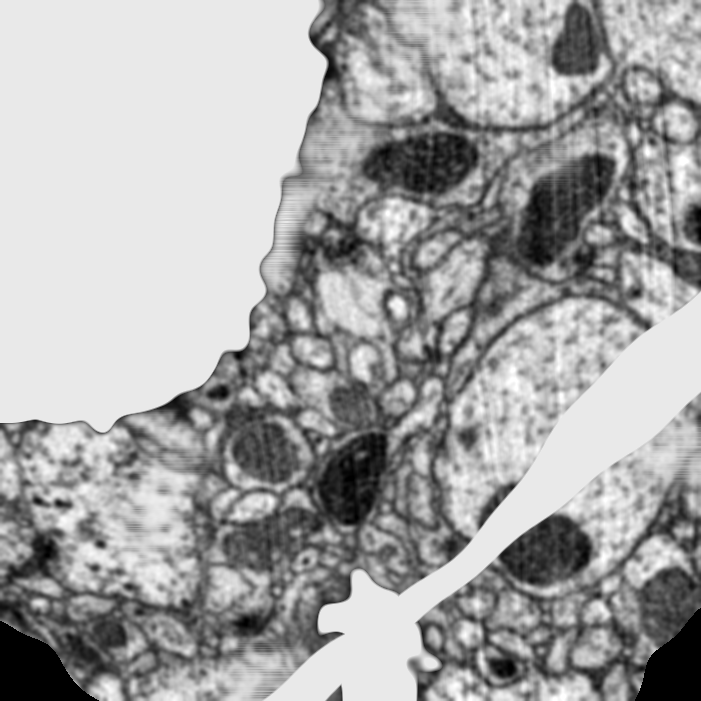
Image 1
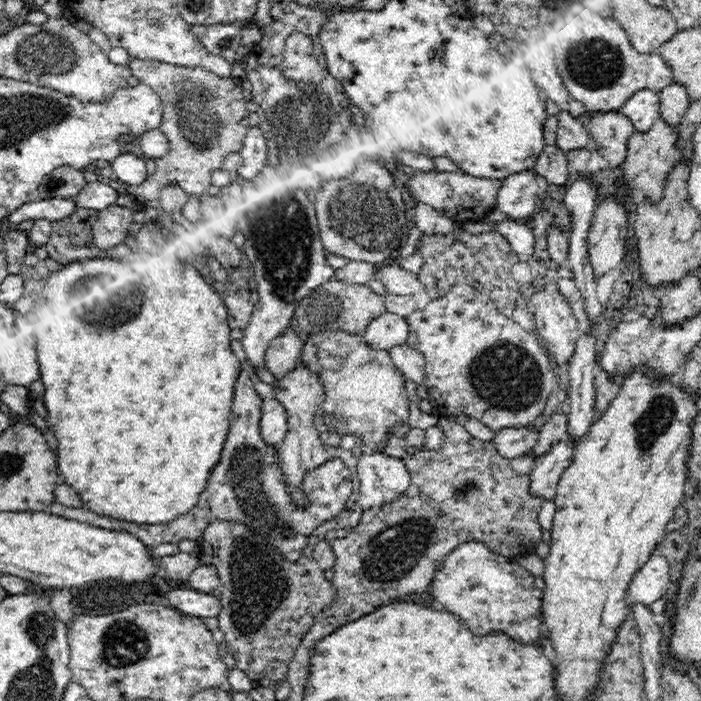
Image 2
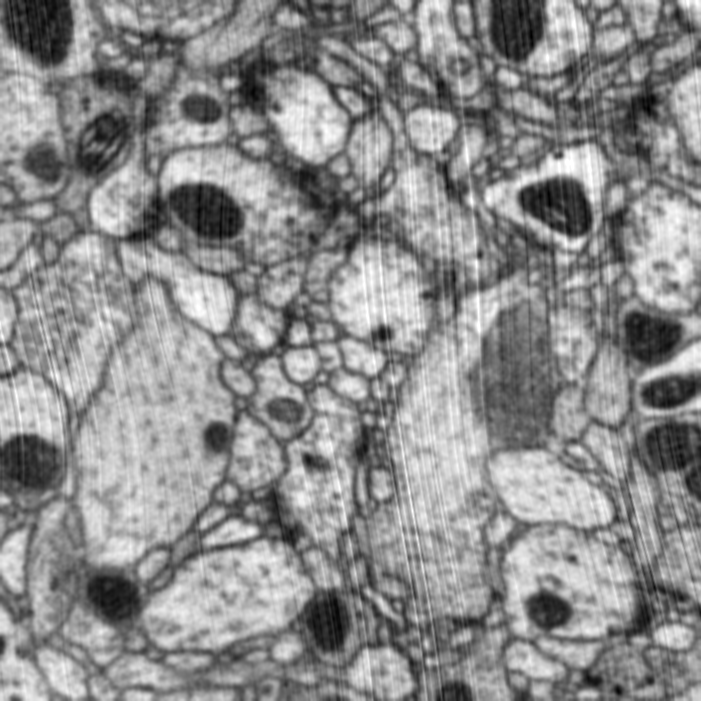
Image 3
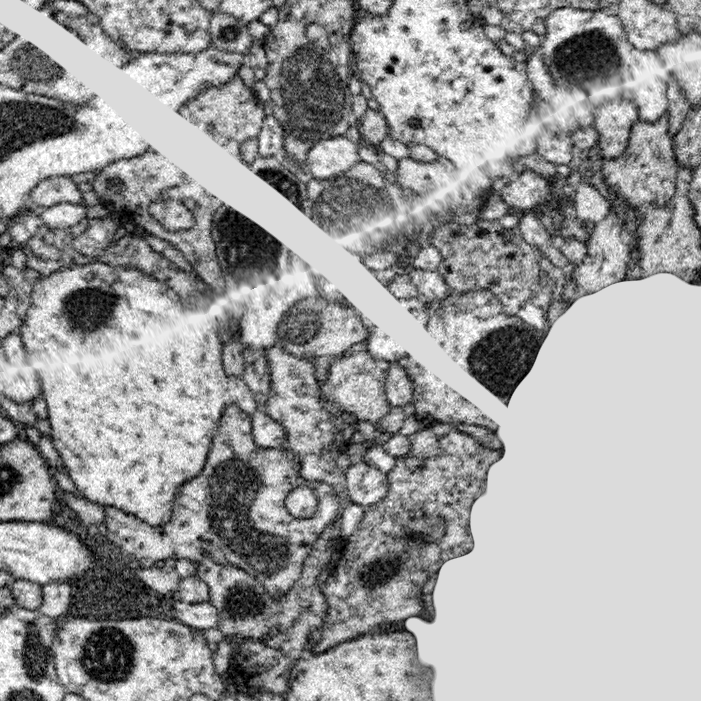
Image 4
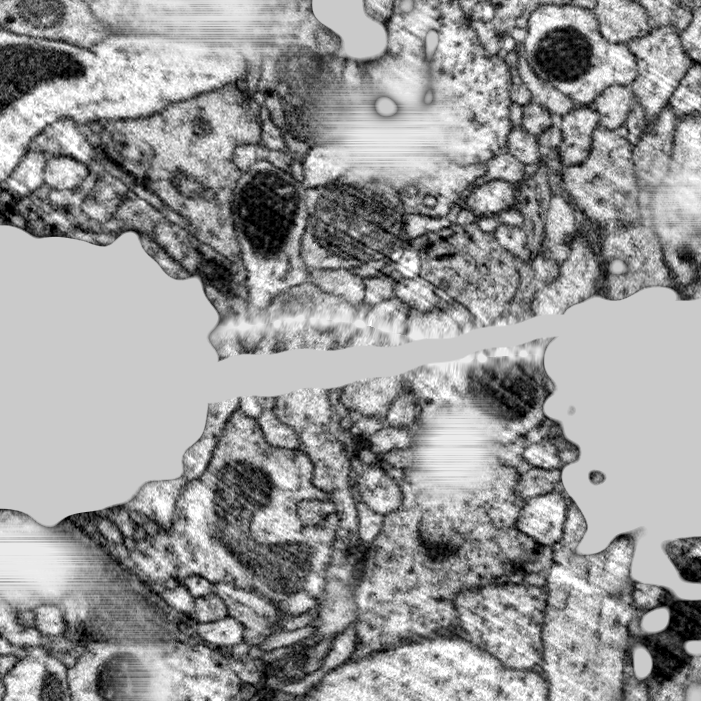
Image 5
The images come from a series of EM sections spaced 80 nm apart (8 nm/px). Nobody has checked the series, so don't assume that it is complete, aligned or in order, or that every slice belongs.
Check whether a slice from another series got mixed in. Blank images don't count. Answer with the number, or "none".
3

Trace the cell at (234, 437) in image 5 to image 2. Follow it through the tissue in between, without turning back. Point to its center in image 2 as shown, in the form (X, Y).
(249, 486)

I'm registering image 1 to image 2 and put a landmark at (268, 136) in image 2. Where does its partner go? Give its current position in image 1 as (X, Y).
(288, 558)

